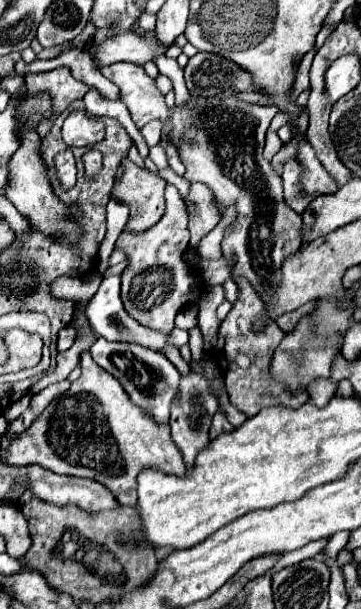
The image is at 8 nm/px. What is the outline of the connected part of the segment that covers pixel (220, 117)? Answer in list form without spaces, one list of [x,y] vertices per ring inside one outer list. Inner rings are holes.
[[[115,63],[99,71],[119,87],[119,101],[125,103],[139,129],[151,119],[159,119],[167,127],[167,137],[179,151],[189,183],[207,183],[219,199],[221,213],[231,203],[237,205],[239,217],[235,225],[225,231],[221,243],[223,255],[235,259],[233,277],[243,275],[259,297],[267,295],[267,291],[279,283],[283,259],[291,253],[295,255],[301,247],[301,217],[285,205],[281,177],[271,171],[271,163],[263,157],[265,133],[279,109],[275,105],[261,107],[241,101],[235,91],[223,91],[213,97],[189,97],[181,107],[169,109],[155,81],[141,65]]]

